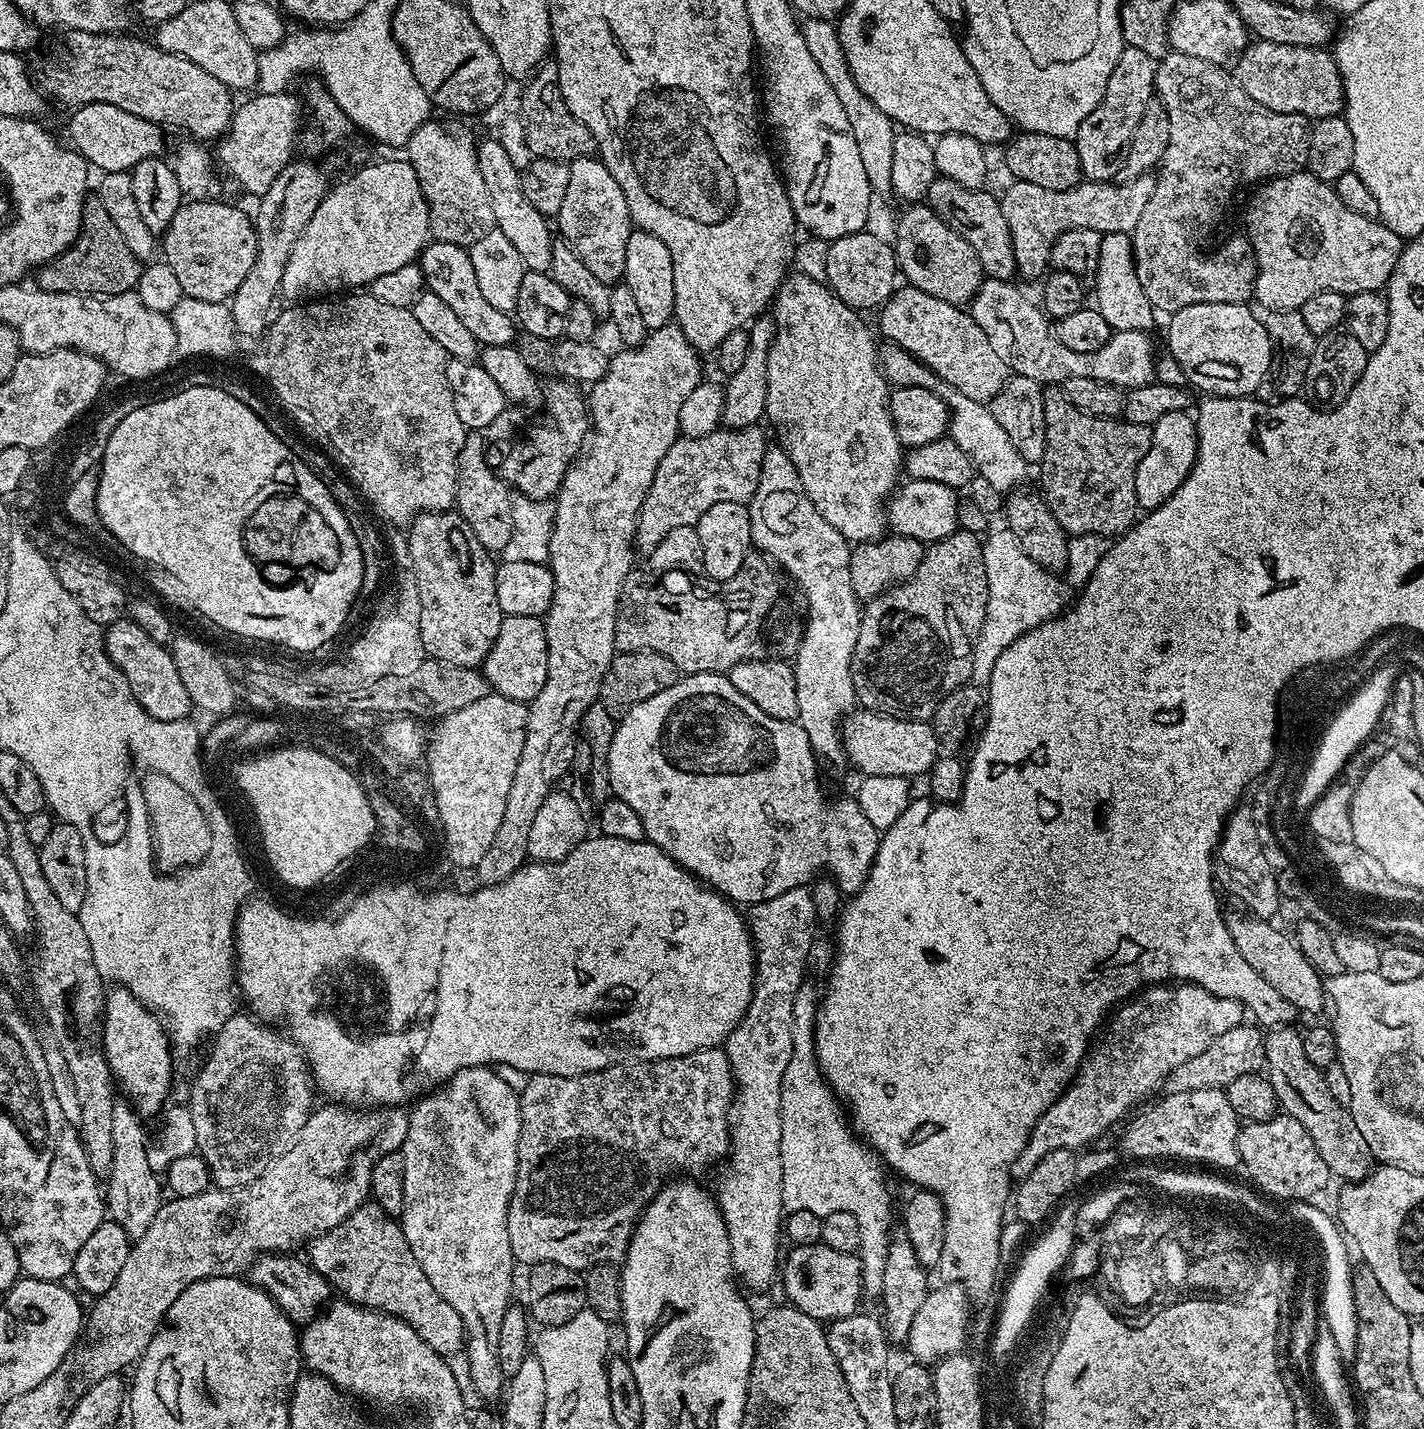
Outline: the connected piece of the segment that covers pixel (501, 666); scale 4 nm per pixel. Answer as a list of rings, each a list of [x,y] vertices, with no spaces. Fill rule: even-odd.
[[[505,616],[498,638],[494,638],[494,646],[482,665],[489,689],[497,696],[528,704],[538,698],[538,690],[542,690],[546,683],[547,669],[548,643],[543,619],[538,616]]]

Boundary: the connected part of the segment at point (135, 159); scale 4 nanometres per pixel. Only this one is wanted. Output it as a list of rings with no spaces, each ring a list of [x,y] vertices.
[[[112,103],[84,104],[70,115],[68,130],[73,149],[101,173],[130,172],[138,162],[164,154],[165,131],[161,125],[138,118]]]

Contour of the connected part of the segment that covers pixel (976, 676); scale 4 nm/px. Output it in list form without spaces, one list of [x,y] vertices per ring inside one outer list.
[[[1007,527],[989,531],[982,540],[982,562],[986,566],[986,618],[982,618],[982,630],[972,647],[972,679],[977,686],[987,685],[994,662],[998,662],[1002,650],[1010,646],[1022,634],[1052,619],[1061,611],[1060,584],[1055,575],[1040,568],[1018,546],[1018,538]]]

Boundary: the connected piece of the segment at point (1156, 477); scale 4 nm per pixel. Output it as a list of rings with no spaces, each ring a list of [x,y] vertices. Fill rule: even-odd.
[[[1189,411],[1167,413],[1150,427],[1150,449],[1138,464],[1134,478],[1136,505],[1143,511],[1157,508],[1182,484],[1188,477],[1197,454],[1196,421]]]

